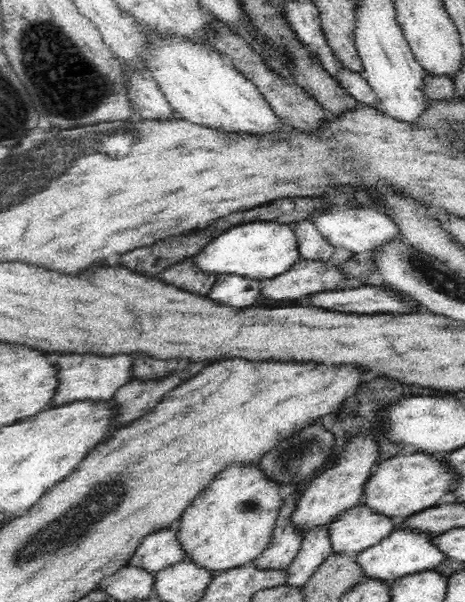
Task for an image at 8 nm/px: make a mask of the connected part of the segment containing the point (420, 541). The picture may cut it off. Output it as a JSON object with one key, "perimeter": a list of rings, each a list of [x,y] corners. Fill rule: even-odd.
{"perimeter":[[[398,526],[386,538],[382,538],[374,546],[364,548],[354,557],[361,566],[365,578],[381,578],[393,582],[406,574],[432,570],[447,559],[442,550],[433,543],[433,538],[438,535],[438,532],[425,532],[425,530],[415,530],[412,527]]]}

